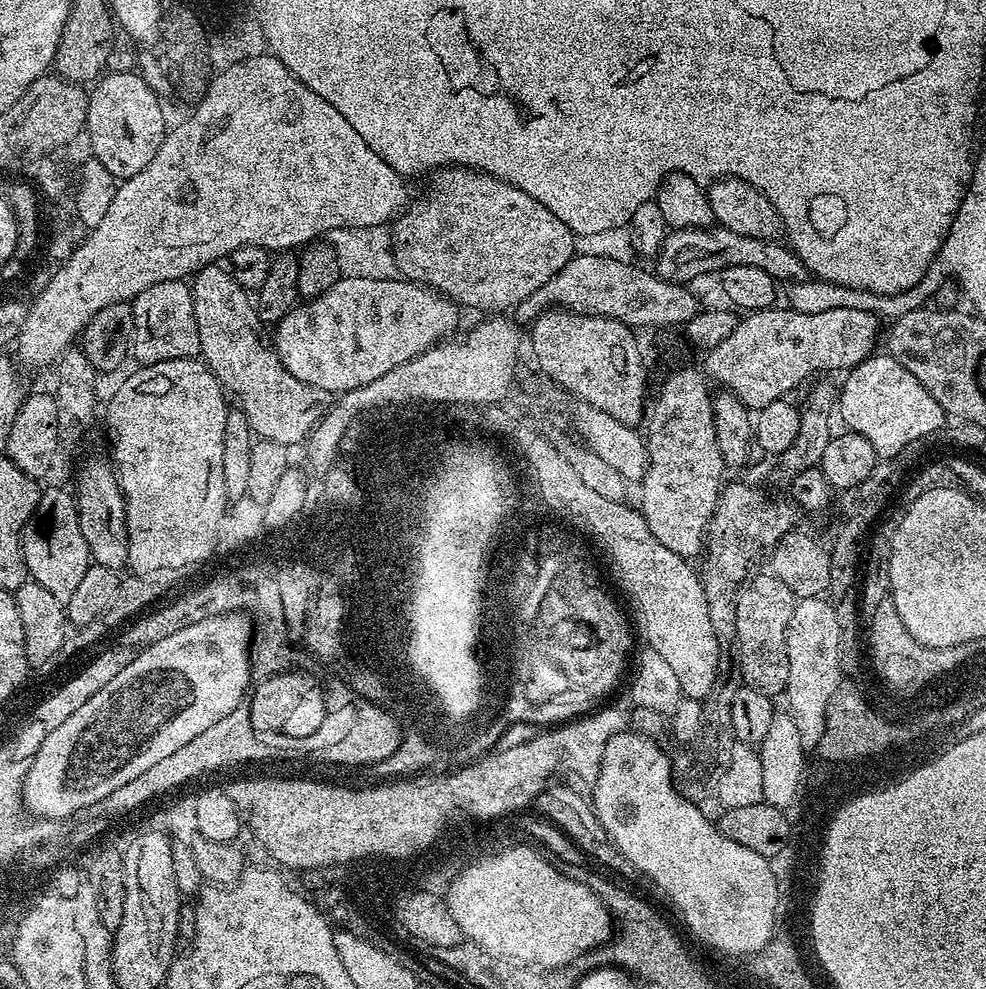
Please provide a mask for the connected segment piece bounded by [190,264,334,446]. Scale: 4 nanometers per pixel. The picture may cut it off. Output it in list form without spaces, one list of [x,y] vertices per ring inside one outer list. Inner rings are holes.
[[[221,265],[202,267],[190,282],[192,301],[194,302],[194,318],[198,325],[201,357],[208,368],[219,378],[227,393],[235,394],[239,409],[247,416],[253,433],[261,439],[282,442],[289,446],[301,445],[319,423],[323,415],[332,405],[333,395],[326,390],[318,390],[298,380],[284,367],[275,349],[264,340],[264,325],[260,320],[259,309],[250,300],[251,295],[243,289],[232,274]]]

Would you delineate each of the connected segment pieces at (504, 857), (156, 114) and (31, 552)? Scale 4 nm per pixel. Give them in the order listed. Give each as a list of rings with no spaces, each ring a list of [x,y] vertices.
[[[517,846],[506,849],[498,856],[475,861],[455,873],[456,881],[450,884],[450,909],[463,939],[488,951],[490,955],[515,957],[520,964],[538,969],[564,967],[613,939],[613,917],[594,891],[581,882],[566,878],[547,861],[544,854],[532,848]]]
[[[136,70],[108,72],[95,81],[94,87],[96,89],[88,92],[86,114],[86,137],[92,147],[90,152],[117,181],[123,182],[138,174],[142,166],[147,166],[150,158],[158,154],[158,146],[162,146],[166,127],[161,97]]]
[[[45,487],[41,491],[40,501],[24,528],[20,545],[31,580],[38,582],[38,586],[44,587],[53,598],[58,598],[58,602],[67,606],[90,563],[86,538],[82,538],[82,526],[78,522],[76,502],[69,489],[67,492],[64,488]]]

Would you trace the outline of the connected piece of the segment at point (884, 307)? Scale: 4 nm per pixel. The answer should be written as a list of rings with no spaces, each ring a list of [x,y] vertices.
[[[939,248],[938,254],[926,270],[926,274],[910,287],[894,295],[874,294],[872,291],[858,290],[854,287],[838,286],[836,283],[827,283],[825,280],[806,279],[802,282],[793,282],[787,285],[787,305],[798,310],[799,313],[822,314],[823,311],[836,309],[866,310],[884,320],[893,320],[911,310],[925,307],[929,300],[942,286],[946,279],[957,279],[960,272],[957,268],[948,268],[944,264],[944,250]]]

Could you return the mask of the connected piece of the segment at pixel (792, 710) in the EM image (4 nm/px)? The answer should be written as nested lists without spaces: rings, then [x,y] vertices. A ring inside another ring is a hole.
[[[825,597],[799,599],[787,626],[786,648],[790,667],[784,698],[788,700],[787,713],[800,735],[812,726],[818,730],[818,739],[825,732],[824,704],[836,684],[836,645],[840,643],[841,627],[837,624],[835,607]]]

